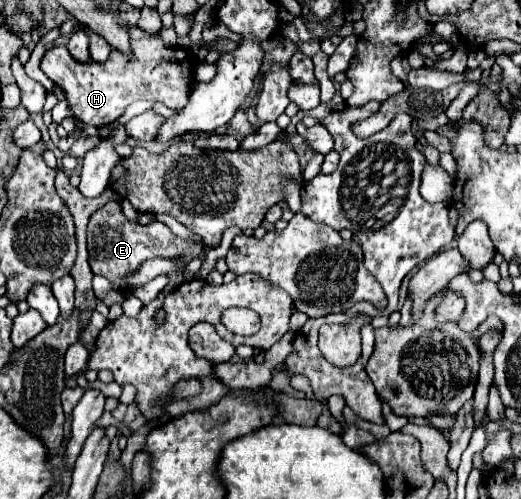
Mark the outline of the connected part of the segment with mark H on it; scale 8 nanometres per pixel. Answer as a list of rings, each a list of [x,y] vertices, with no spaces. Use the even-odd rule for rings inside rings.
[[[161,36],[131,40],[131,54],[113,50],[107,62],[77,62],[63,44],[49,48],[41,60],[41,70],[65,90],[73,114],[95,128],[115,122],[135,100],[159,100],[169,108],[181,108],[193,90],[195,66],[197,58],[191,50],[165,46]]]

